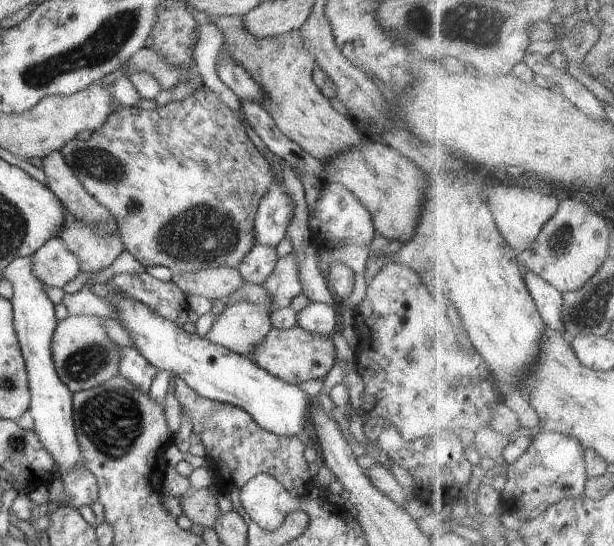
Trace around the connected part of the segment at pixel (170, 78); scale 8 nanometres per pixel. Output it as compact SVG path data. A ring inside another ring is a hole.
M151 49L137 51L135 55L120 68L125 70L125 77L129 77L136 71L142 71L152 75L152 79L161 87L161 91L175 88L179 84L179 67L171 67L159 53Z

